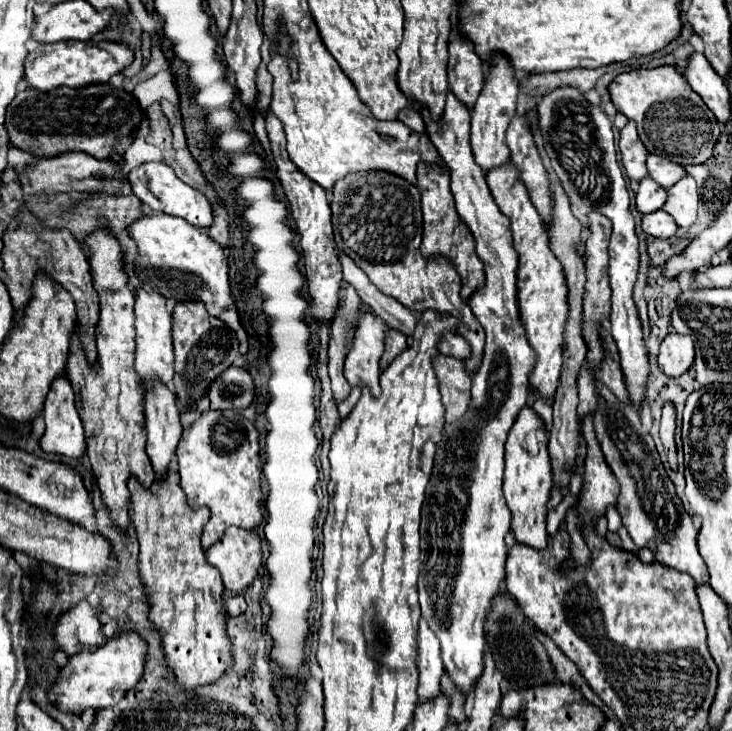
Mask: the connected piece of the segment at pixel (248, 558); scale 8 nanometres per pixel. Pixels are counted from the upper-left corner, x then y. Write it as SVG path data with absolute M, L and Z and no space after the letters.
M229 528L207 552L205 558L221 572L223 586L231 594L243 592L263 564L261 542L253 532Z

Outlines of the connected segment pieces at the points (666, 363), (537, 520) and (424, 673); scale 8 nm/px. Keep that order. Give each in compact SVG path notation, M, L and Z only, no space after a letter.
M677 332L667 334L659 348L659 368L667 376L681 376L693 366L695 350L693 340L689 336L681 336Z
M525 406L521 410L513 430L509 432L505 444L505 480L503 480L503 494L507 508L511 510L511 534L515 542L525 544L535 550L545 550L547 546L547 530L545 530L545 516L547 516L547 500L553 488L553 474L551 474L551 460L547 452L547 430L543 428L541 418Z
M421 618L419 622L419 654L417 654L417 670L419 670L419 686L417 696L419 702L431 702L441 694L441 676L443 676L443 662L439 652L439 642L433 630L429 628L427 620Z

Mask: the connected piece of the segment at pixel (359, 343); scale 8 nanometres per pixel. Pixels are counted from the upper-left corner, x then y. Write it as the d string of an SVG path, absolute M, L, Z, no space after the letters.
M363 316L359 322L359 328L355 332L355 342L345 358L345 378L351 386L357 388L369 388L373 398L377 398L381 394L379 390L379 358L383 354L383 336L387 334L385 322L381 318L375 316Z

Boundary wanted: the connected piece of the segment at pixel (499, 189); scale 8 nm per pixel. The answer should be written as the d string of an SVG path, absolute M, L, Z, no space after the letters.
M507 162L505 166L499 166L497 170L491 170L491 174L487 174L487 184L499 210L511 222L509 228L513 236L513 248L519 254L517 306L527 342L537 354L535 366L529 374L529 392L537 400L547 400L549 404L553 404L561 372L561 326L565 326L567 318L567 286L563 268L561 264L557 264L557 258L549 248L549 238L547 232L543 230L543 222L535 206L529 202L525 186L515 174L517 170L513 168L511 162Z

